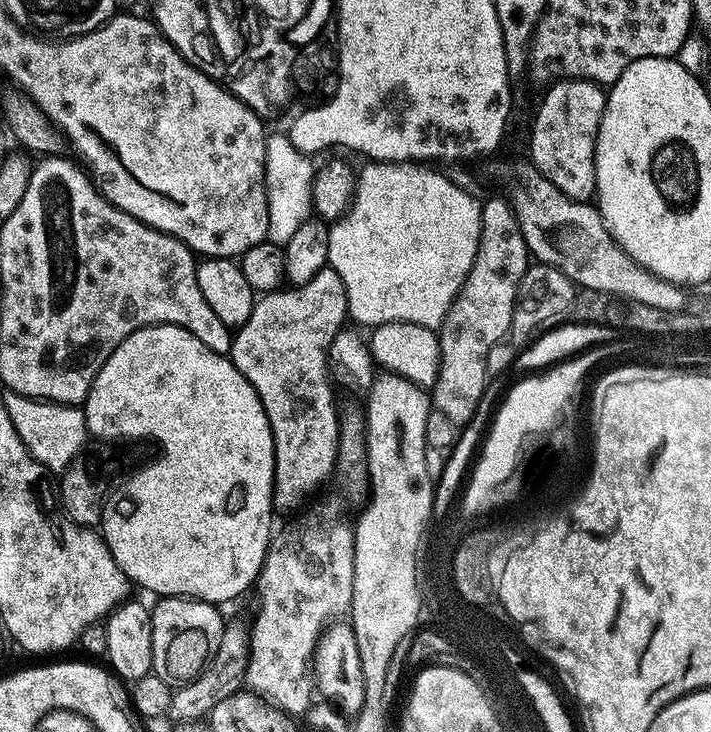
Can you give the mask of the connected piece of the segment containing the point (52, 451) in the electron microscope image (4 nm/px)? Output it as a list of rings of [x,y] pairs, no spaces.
[[[5,391],[2,402],[14,422],[14,430],[22,438],[28,453],[40,463],[41,469],[48,468],[53,474],[59,474],[69,468],[72,461],[81,455],[80,447],[89,439],[88,424],[83,411],[70,404],[53,404],[46,400],[31,400],[17,392]]]

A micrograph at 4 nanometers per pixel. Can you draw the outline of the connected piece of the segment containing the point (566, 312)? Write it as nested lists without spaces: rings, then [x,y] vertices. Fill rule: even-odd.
[[[533,263],[526,270],[526,274],[518,286],[516,305],[506,342],[496,344],[494,350],[490,350],[488,355],[489,373],[504,372],[508,367],[513,367],[517,363],[518,355],[524,349],[531,347],[540,336],[561,324],[569,323],[577,291],[577,285],[573,284],[572,279],[562,270],[549,264]]]

